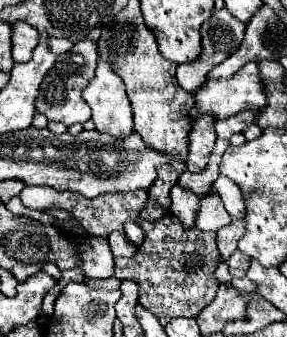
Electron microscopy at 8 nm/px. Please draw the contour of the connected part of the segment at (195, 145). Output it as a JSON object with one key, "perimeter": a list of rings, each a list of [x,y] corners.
{"perimeter":[[[200,114],[194,118],[194,130],[190,132],[190,154],[186,160],[186,168],[190,172],[202,172],[208,166],[208,156],[214,150],[216,130],[214,116]]]}

